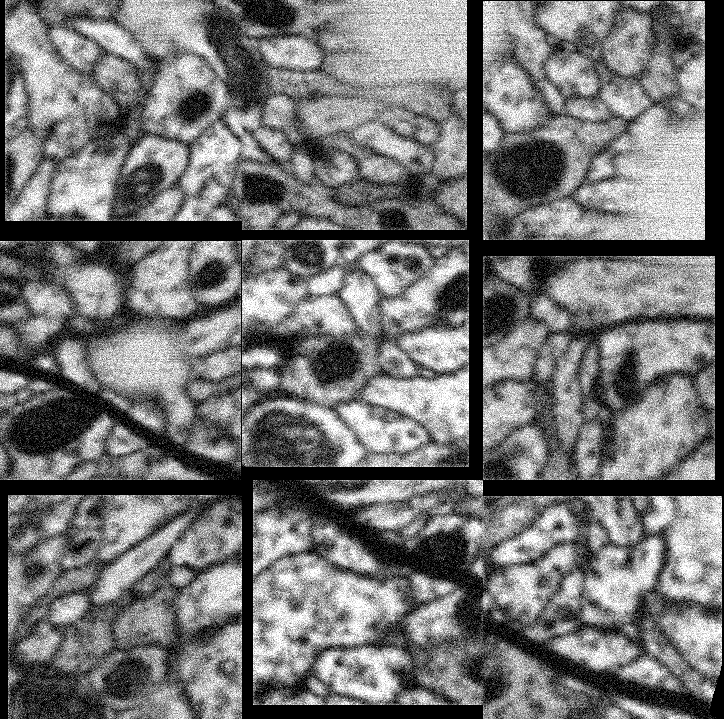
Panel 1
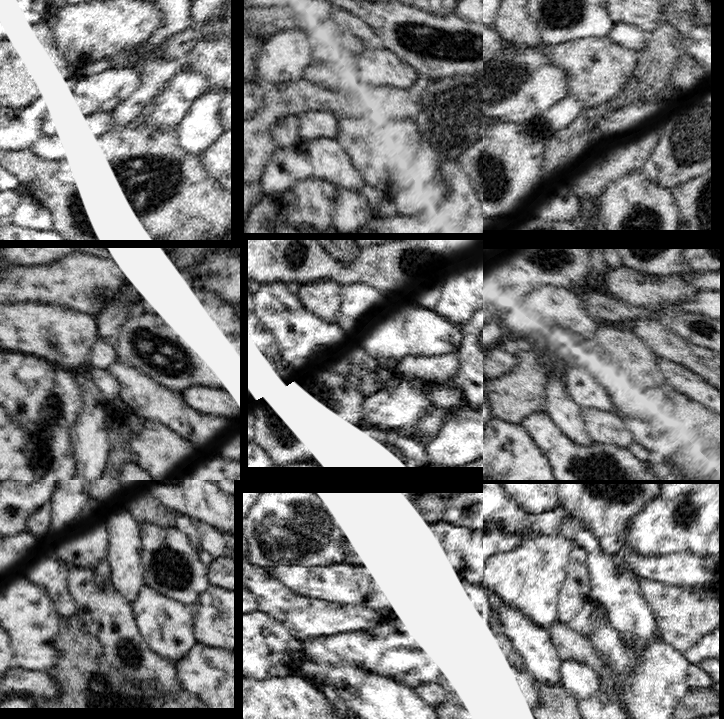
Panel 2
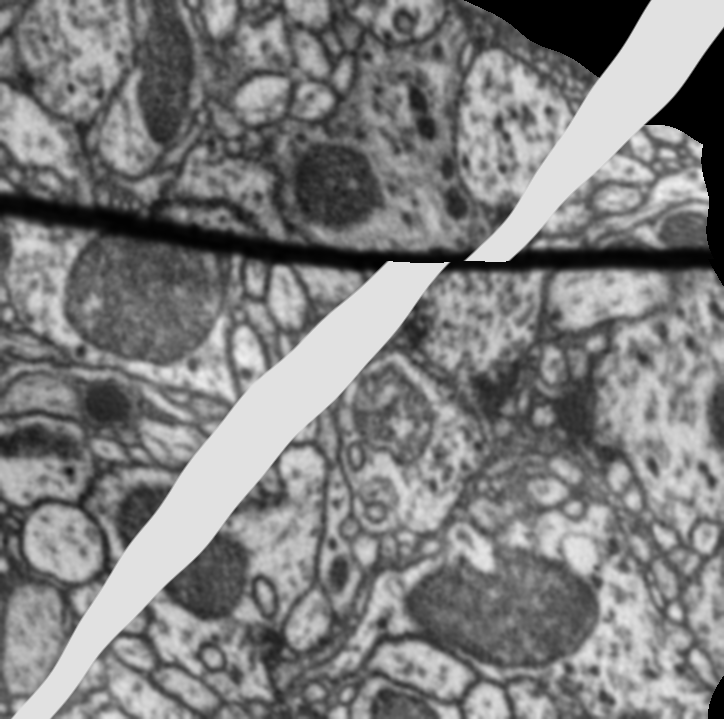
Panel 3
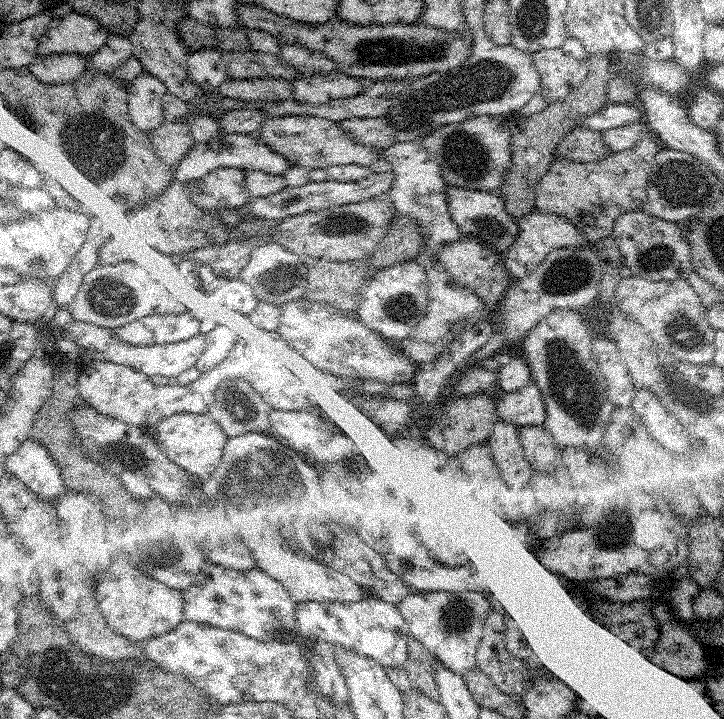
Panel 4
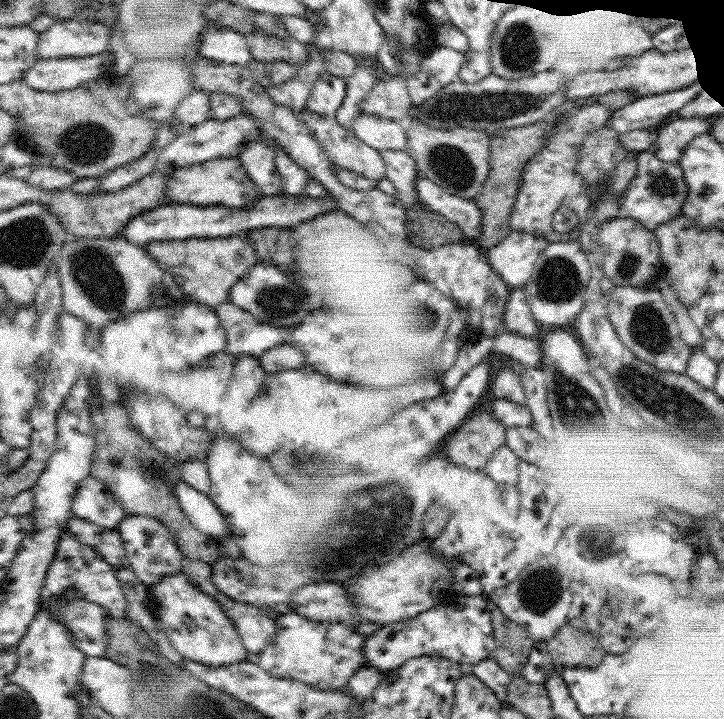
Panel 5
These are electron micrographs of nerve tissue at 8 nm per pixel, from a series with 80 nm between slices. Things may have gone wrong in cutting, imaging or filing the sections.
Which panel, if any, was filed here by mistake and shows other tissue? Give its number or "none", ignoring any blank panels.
3

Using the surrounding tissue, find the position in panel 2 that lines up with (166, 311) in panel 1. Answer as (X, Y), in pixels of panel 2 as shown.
(467, 307)

